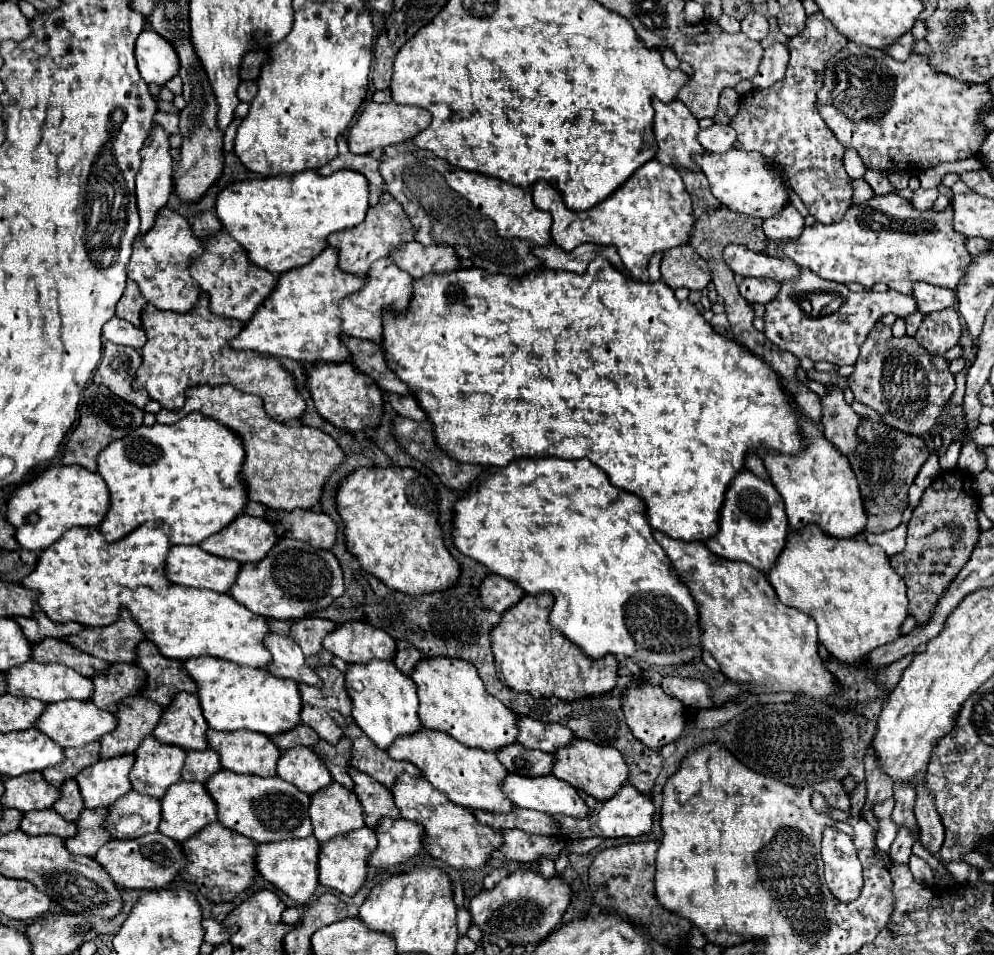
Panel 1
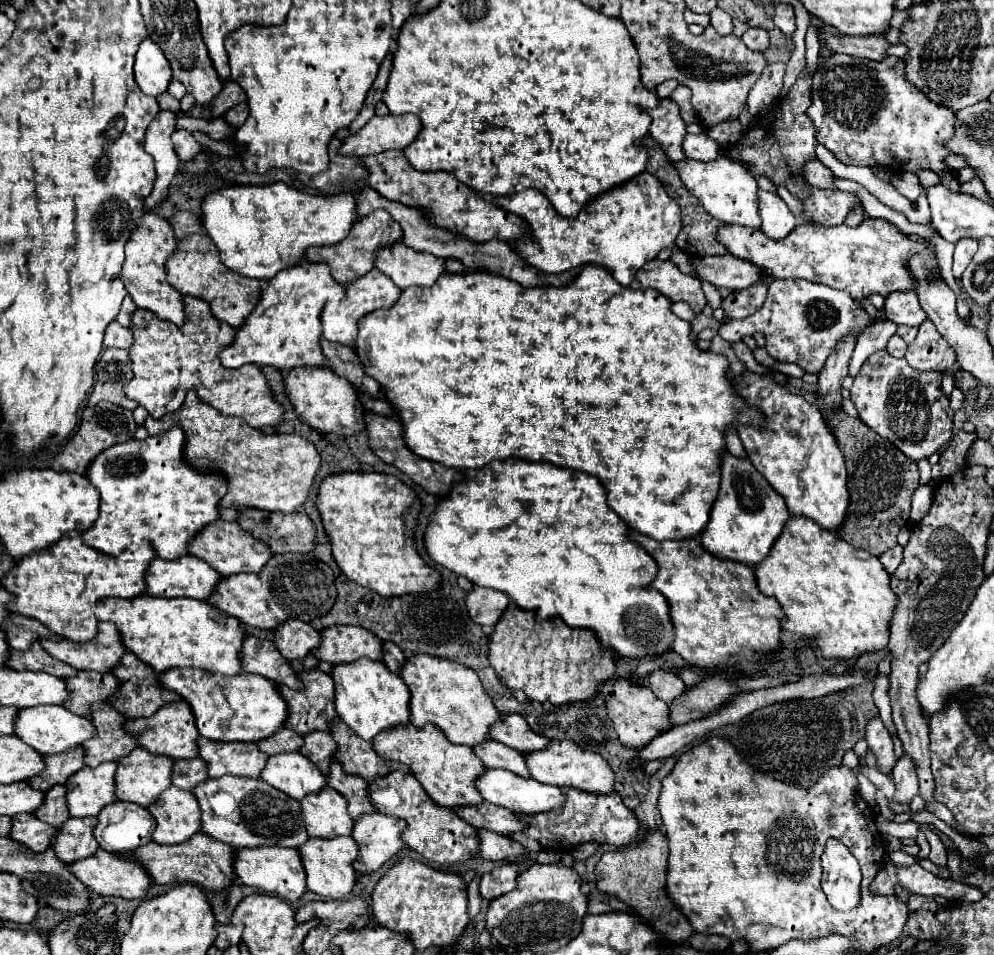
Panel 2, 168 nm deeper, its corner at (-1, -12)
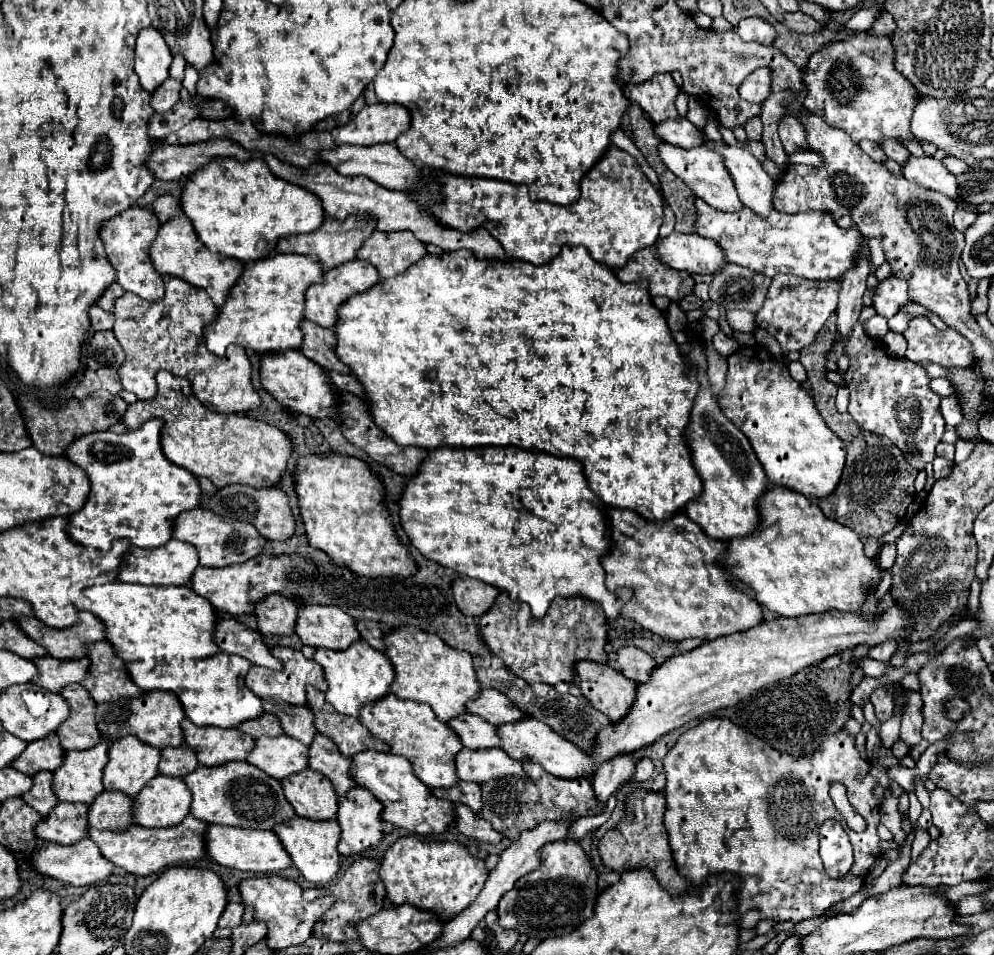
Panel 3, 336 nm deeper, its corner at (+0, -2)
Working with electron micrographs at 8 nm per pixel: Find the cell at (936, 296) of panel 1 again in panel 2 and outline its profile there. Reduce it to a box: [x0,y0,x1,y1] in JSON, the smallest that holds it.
[884,291,926,327]

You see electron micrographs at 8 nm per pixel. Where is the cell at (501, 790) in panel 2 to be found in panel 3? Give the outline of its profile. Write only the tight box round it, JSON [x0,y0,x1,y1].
[455,749,527,785]

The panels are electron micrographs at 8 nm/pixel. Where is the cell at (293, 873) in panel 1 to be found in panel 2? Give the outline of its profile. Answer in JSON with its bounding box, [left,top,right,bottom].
[234,847,306,903]

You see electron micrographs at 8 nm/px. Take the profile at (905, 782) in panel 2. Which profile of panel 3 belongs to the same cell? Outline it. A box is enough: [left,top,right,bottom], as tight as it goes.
[899,691,923,749]

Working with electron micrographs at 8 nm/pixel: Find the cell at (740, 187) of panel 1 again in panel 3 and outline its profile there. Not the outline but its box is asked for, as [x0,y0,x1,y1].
[659,143,745,211]

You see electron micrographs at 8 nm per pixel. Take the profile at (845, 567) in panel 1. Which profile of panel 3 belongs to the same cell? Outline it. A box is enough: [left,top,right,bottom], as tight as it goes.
[721,483,883,617]

